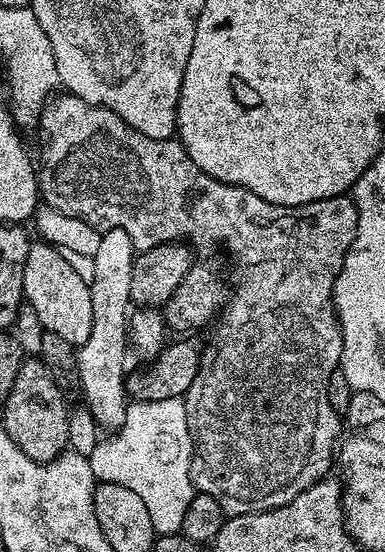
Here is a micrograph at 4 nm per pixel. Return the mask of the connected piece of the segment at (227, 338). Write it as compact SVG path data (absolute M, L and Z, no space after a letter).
M64 95L65 97L57 97L54 96L52 99L46 100L43 108L39 113L39 121L41 117L41 127L42 129L49 133L45 137L45 158L42 161L39 161L39 193L43 198L44 204L48 206L50 209L57 209L63 215L67 215L68 217L77 217L81 221L86 221L86 223L92 228L98 231L104 231L106 229L122 229L127 235L131 235L131 241L133 243L134 250L144 251L147 249L154 249L156 245L164 245L166 243L176 242L178 239L189 239L185 237L194 237L197 241L222 241L225 244L225 249L227 252L233 256L233 261L237 265L241 265L237 269L237 286L232 286L231 296L226 300L223 308L220 310L219 316L216 318L215 324L212 326L213 334L209 337L209 346L204 346L201 349L201 362L197 364L197 374L195 375L195 379L191 379L191 387L185 392L184 395L184 403L185 410L187 411L187 423L189 424L189 431L193 435L193 462L190 464L190 475L193 476L193 488L198 493L206 493L207 495L215 495L215 499L219 499L219 503L223 507L223 511L226 515L236 515L238 513L262 513L263 511L267 511L268 509L278 509L279 507L283 507L283 499L285 497L289 497L290 499L295 499L297 496L293 493L293 491L297 490L297 487L293 489L293 487L287 487L285 491L281 491L279 495L275 495L275 493L271 493L271 489L269 487L265 487L265 451L275 451L275 427L277 427L277 419L273 419L273 391L275 391L275 387L277 387L277 395L279 397L283 397L283 403L287 403L289 405L289 369L301 369L301 377L309 377L311 375L311 371L313 371L313 383L323 383L323 379L327 379L328 381L331 379L331 375L335 372L338 372L340 363L341 363L341 327L337 324L337 315L333 308L333 284L335 283L335 279L337 278L337 273L343 267L343 263L345 262L346 255L349 254L350 249L353 247L353 240L355 239L355 235L357 234L357 203L356 200L352 196L342 195L339 197L328 197L327 199L319 199L318 201L312 201L311 203L303 203L302 205L273 205L270 201L262 201L259 200L256 195L250 191L249 189L244 189L243 187L239 187L238 185L224 185L222 181L217 181L214 177L209 177L199 168L198 165L193 163L193 160L189 158L187 155L187 151L185 150L184 145L181 144L180 140L170 139L168 141L164 141L163 139L151 139L147 135L143 135L139 130L132 129L131 126L126 123L122 117L117 114L114 109L109 109L106 105L92 105L91 103L87 103L83 100L82 97L74 97L72 95Z

